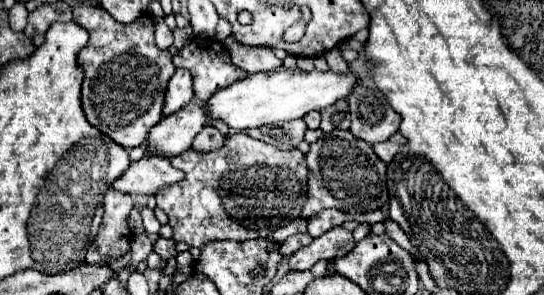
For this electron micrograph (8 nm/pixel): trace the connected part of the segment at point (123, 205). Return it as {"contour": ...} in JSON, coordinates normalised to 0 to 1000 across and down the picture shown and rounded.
{"contour":[[[202,644],[191,671],[191,739],[184,780],[158,854],[158,888],[195,895],[206,875],[224,868],[239,847],[243,786],[235,773],[235,725],[246,685],[235,658]]]}

